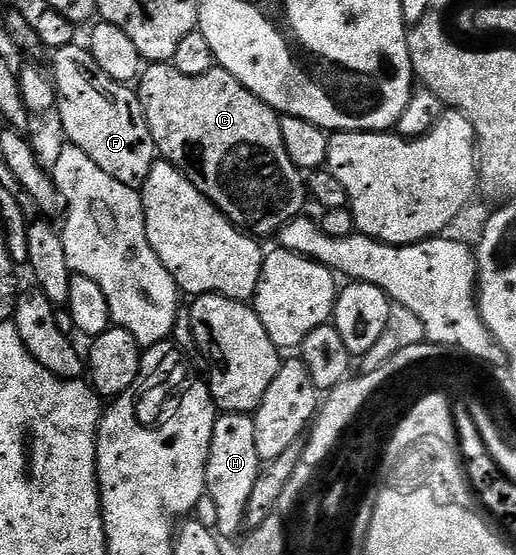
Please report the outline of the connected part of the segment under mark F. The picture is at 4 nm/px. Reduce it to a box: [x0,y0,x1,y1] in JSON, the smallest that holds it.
[51,43,158,186]

